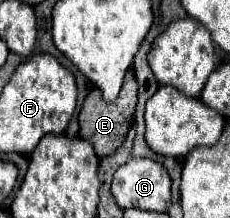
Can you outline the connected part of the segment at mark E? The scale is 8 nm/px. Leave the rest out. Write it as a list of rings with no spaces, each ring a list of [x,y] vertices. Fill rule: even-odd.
[[[131,70],[125,74],[123,88],[121,88],[121,92],[119,92],[115,102],[105,102],[101,98],[101,90],[93,88],[87,94],[87,98],[83,102],[83,108],[79,112],[79,138],[89,140],[99,158],[113,154],[123,144],[123,140],[125,140],[125,136],[127,136],[127,132],[129,132],[131,124],[133,124],[135,104],[137,104],[137,80],[135,80]]]

